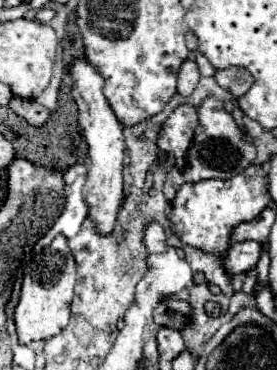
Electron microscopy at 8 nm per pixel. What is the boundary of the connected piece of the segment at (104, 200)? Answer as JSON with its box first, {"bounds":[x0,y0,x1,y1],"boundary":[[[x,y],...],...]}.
{"bounds":[69,57,125,233],"boundary":[[[85,57],[75,59],[75,63],[69,69],[69,75],[73,79],[73,99],[79,107],[79,127],[87,143],[87,155],[89,155],[89,173],[83,187],[83,199],[89,207],[89,217],[97,219],[99,233],[111,233],[115,227],[117,213],[123,203],[123,157],[125,157],[125,139],[123,139],[123,125],[115,117],[111,105],[107,103],[101,87],[103,77],[99,75],[97,67],[91,65]]]}

